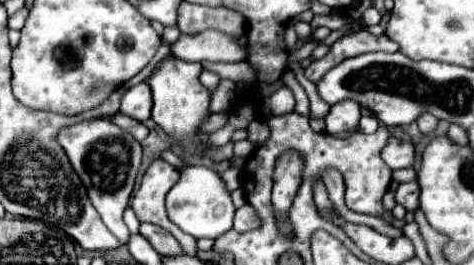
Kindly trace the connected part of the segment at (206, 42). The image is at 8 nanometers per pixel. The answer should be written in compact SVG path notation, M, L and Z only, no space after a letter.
M206 29L194 35L180 35L176 43L170 45L172 53L182 61L239 62L248 57L248 51L238 39L226 37L216 29Z

